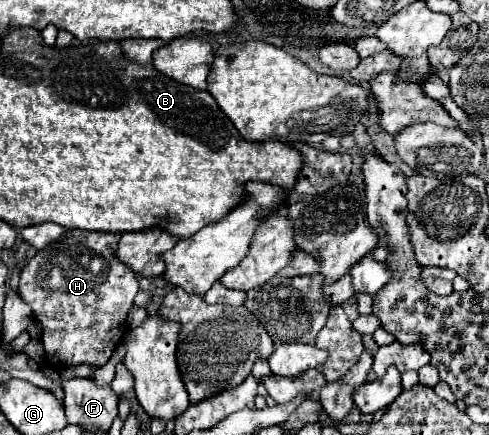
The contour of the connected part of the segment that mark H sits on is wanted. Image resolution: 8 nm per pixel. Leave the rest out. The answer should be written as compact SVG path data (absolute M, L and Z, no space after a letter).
M72 229L72 231L68 231L60 241L56 241L54 245L48 245L48 247L40 249L40 251L30 259L30 263L26 265L26 269L22 271L22 275L20 275L20 297L32 307L36 321L42 325L42 345L44 345L46 359L48 359L50 365L54 365L54 367L70 367L70 365L82 365L82 363L86 363L86 365L98 365L98 367L102 367L102 365L106 365L106 361L110 359L114 347L116 347L116 345L122 341L122 337L126 335L126 331L128 331L128 327L124 325L124 323L126 323L126 313L128 313L128 309L132 307L134 297L136 297L136 293L138 293L138 279L136 279L136 275L134 275L134 269L130 269L130 265L126 265L124 261L120 261L120 259L116 257L116 249L118 249L120 237L122 237L120 233Z

